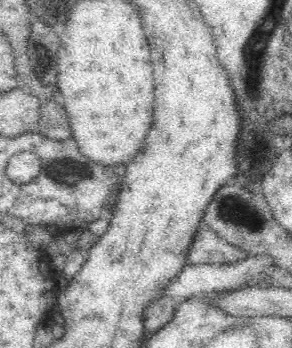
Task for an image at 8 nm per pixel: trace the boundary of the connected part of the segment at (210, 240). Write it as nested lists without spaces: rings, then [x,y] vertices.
[[[199,226],[189,245],[186,262],[192,265],[234,263],[249,255],[243,248],[223,240],[211,228]]]

